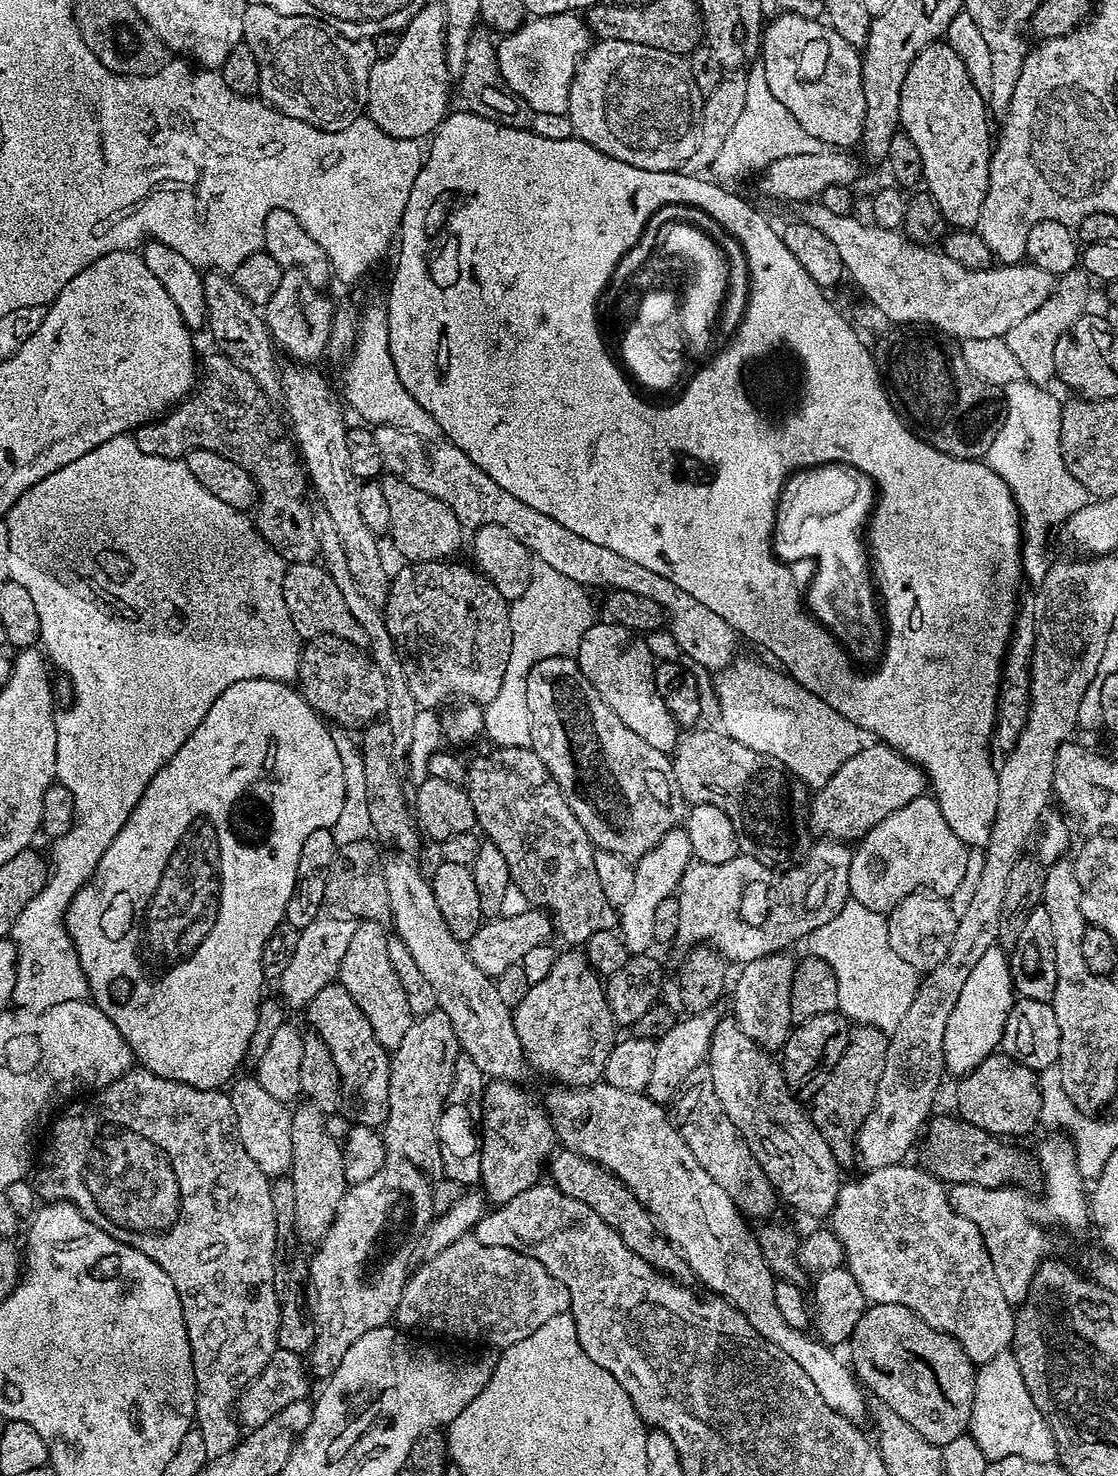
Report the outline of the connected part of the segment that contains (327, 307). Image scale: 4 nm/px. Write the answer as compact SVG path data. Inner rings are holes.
M288 270L278 290L263 309L263 319L268 325L270 336L280 348L284 347L296 359L293 361L316 362L312 360L318 359L320 355L323 357L328 351L334 304L320 292L323 291L317 285L305 281L301 272Z

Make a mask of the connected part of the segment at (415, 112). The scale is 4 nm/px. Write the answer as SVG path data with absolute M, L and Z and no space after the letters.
M429 2L399 33L398 39L400 41L397 42L396 49L389 56L381 55L370 70L366 116L394 138L420 142L423 141L423 136L431 137L444 117L449 115L448 95L451 92L453 95L454 92L454 84L448 75L446 66L443 3Z

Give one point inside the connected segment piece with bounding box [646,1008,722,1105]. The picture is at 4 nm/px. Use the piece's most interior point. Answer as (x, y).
(681, 1049)

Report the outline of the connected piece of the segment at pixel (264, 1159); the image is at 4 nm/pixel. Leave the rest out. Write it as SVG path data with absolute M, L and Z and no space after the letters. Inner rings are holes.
M251 1075L242 1076L231 1081L228 1092L234 1106L236 1129L242 1146L246 1146L246 1154L254 1158L254 1166L258 1166L262 1174L269 1178L287 1177L292 1171L292 1112L289 1105L271 1094L266 1094L266 1090L262 1090L262 1086Z

